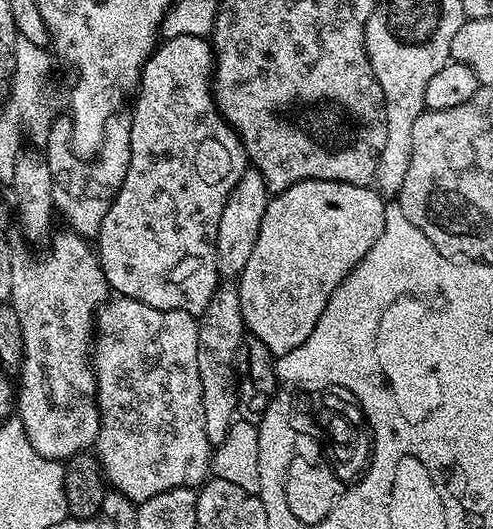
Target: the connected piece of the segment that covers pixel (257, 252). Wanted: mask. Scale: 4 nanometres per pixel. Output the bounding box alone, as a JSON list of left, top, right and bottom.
[236,180,387,358]

